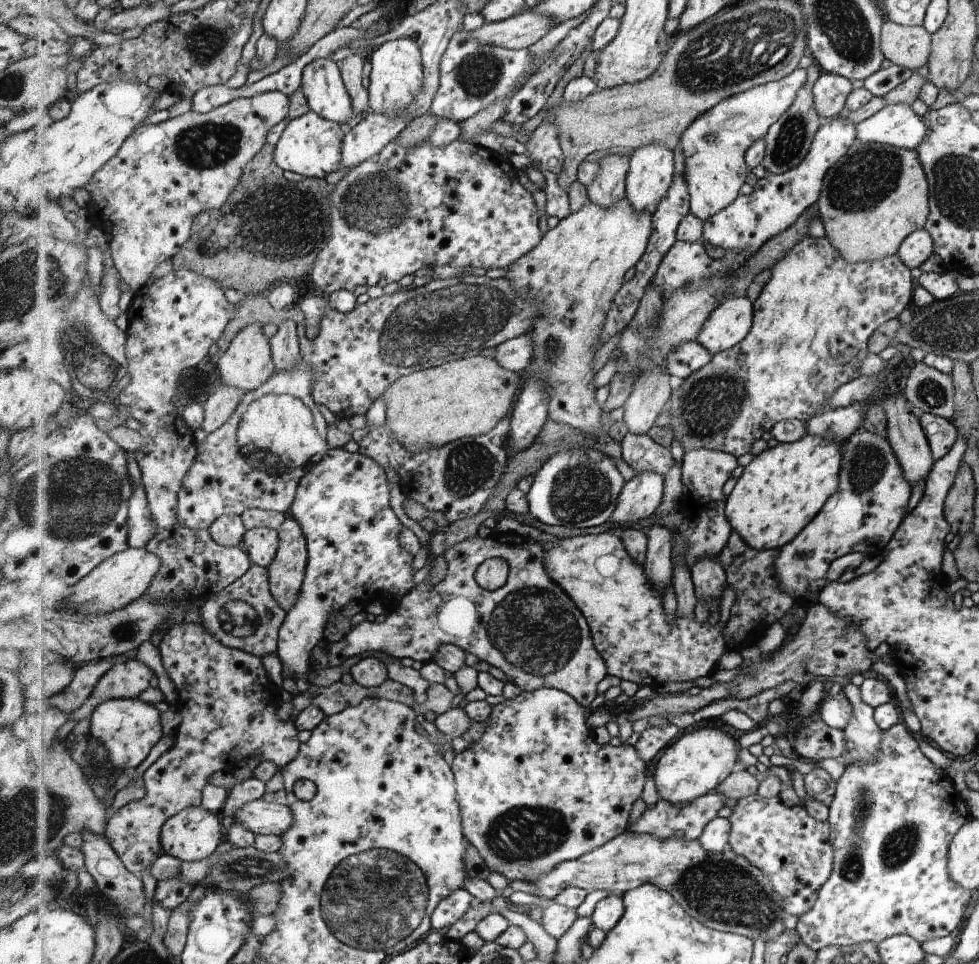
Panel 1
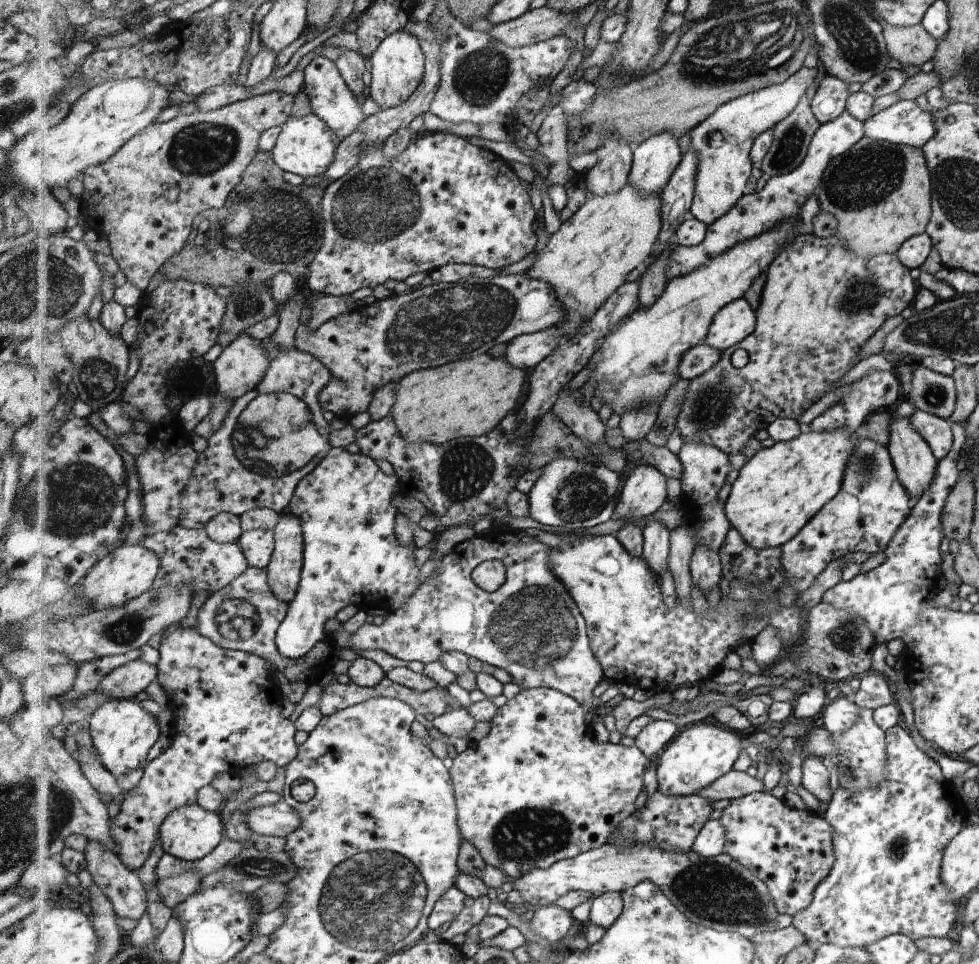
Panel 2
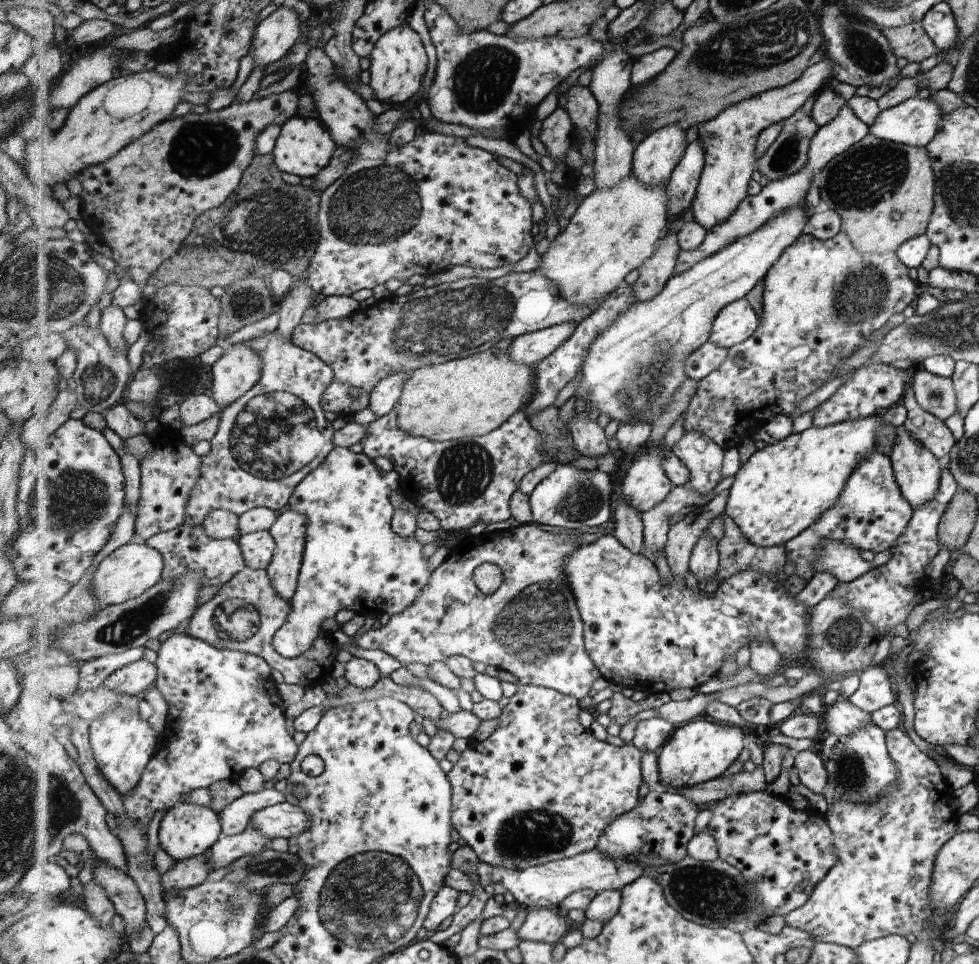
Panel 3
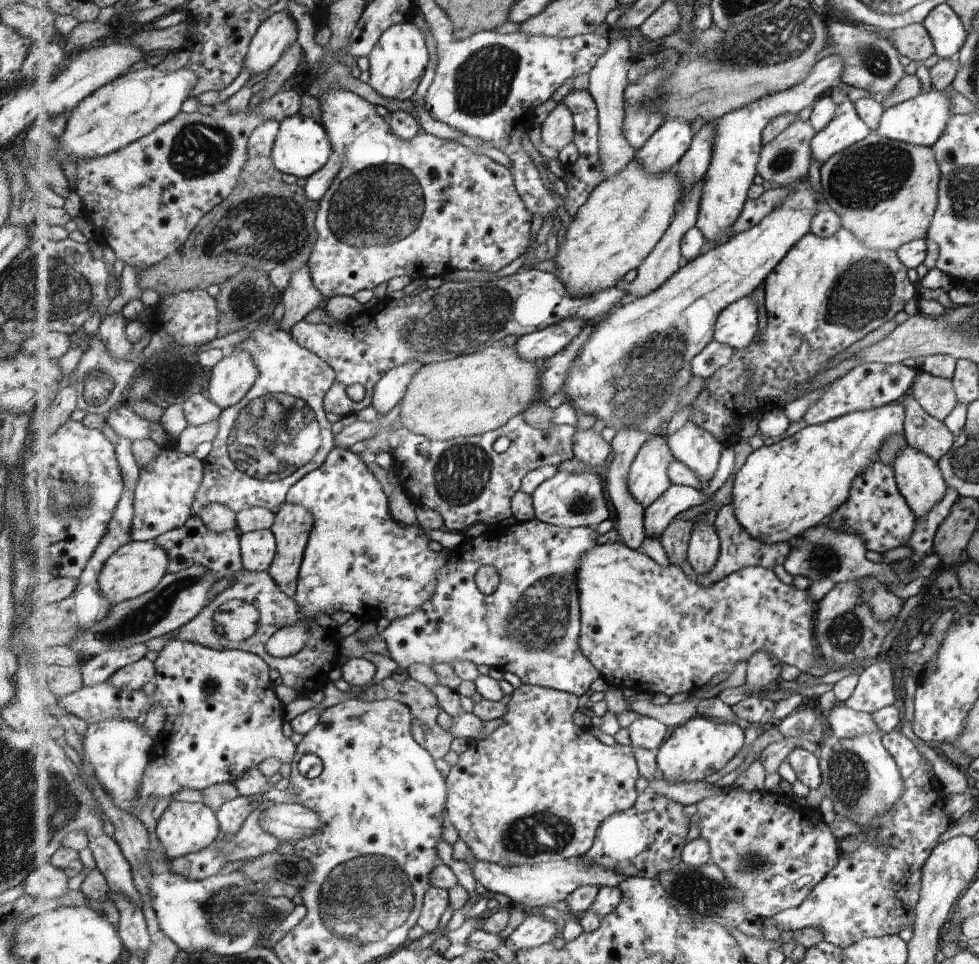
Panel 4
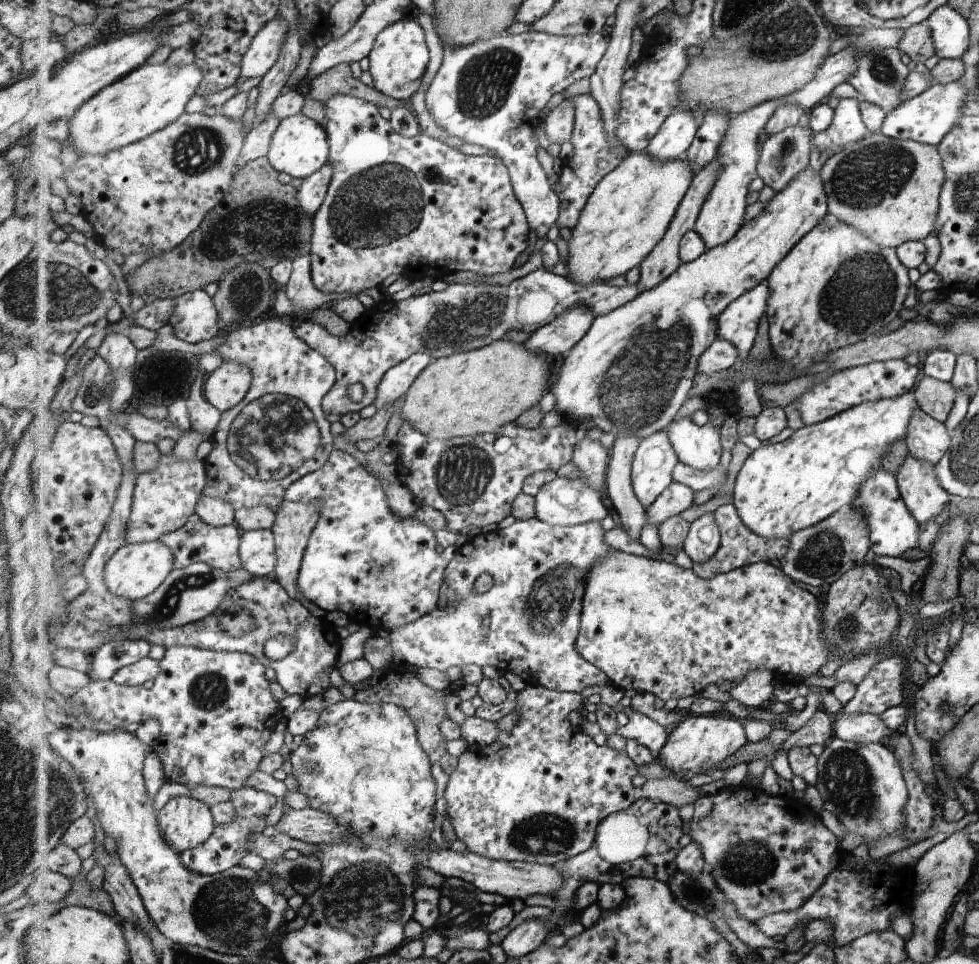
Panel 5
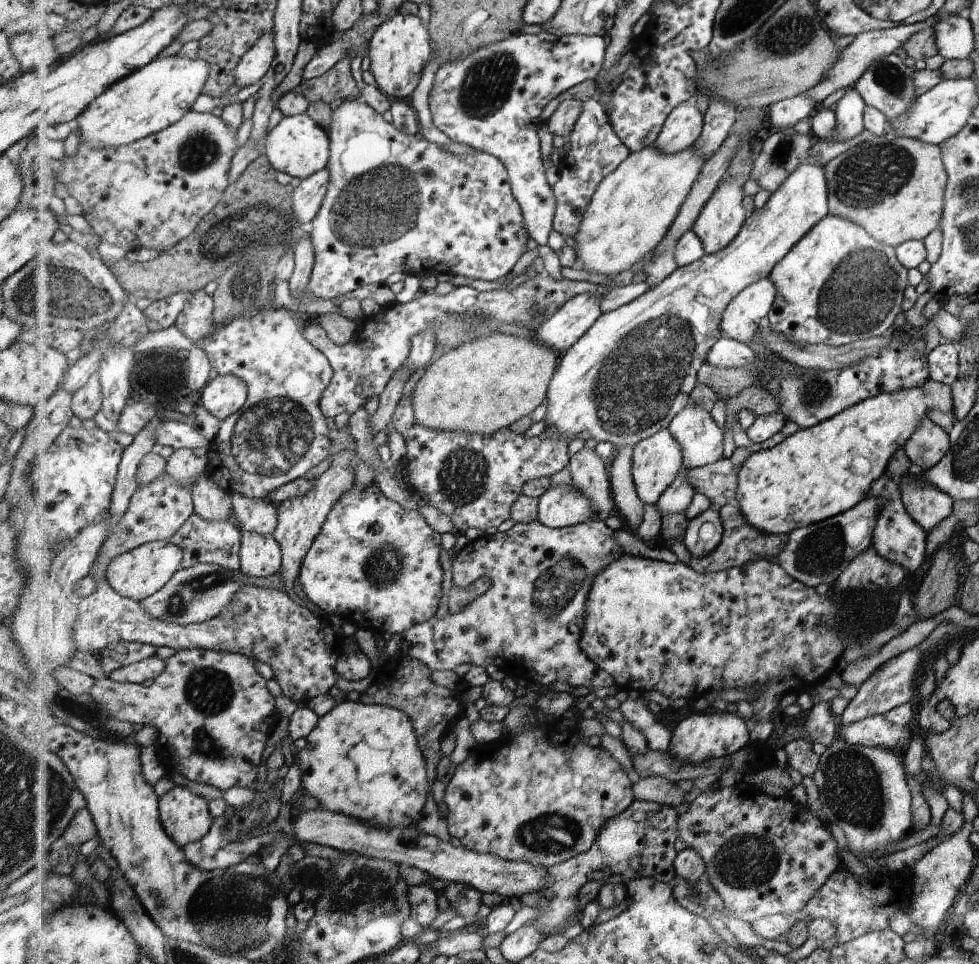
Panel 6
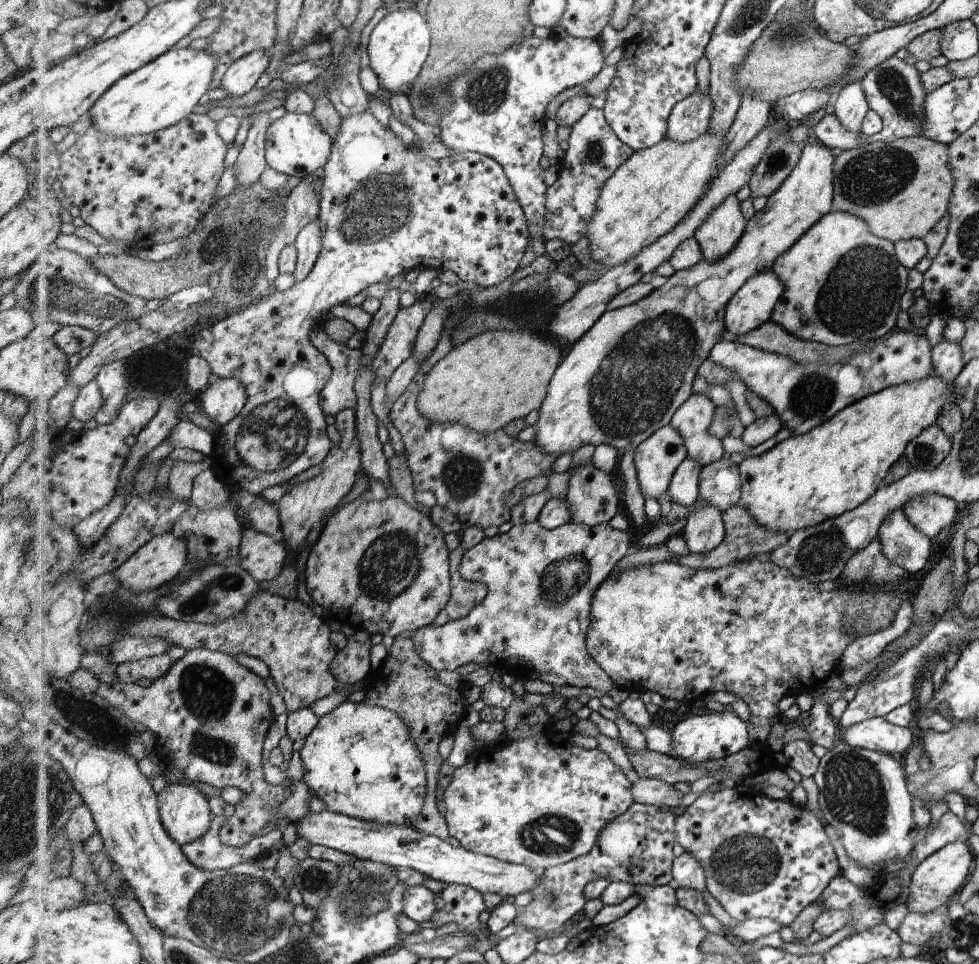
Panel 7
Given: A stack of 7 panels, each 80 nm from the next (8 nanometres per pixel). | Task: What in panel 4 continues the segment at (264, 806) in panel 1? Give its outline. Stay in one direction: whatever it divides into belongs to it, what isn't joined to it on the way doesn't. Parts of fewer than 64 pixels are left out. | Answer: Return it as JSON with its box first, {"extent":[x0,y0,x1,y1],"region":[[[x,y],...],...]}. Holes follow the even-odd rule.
{"extent":[260,802,324,842],"region":[[[299,802],[265,807],[260,815],[260,826],[279,840],[292,842],[309,838],[324,827],[319,814]]]}

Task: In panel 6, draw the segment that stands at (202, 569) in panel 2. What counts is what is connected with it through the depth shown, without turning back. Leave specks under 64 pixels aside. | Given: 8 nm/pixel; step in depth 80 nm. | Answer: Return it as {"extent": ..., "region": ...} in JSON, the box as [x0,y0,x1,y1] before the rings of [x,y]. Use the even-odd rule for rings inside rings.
{"extent":[170,512,242,571],"region":[[[194,512],[181,526],[180,529],[170,538],[173,544],[180,546],[183,551],[182,566],[189,568],[197,563],[213,563],[223,568],[240,571],[240,548],[242,545],[242,529],[233,518],[224,521],[205,522]],[[203,544],[209,544],[213,550],[227,550],[227,552],[201,552]]]}

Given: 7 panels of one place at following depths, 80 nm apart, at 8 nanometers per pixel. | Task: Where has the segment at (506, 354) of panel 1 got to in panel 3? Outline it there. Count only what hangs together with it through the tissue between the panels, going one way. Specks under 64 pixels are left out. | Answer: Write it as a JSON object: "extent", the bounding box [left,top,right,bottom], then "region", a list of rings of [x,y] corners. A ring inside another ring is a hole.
{"extent":[507,323,577,366],"region":[[[563,323],[517,337],[507,350],[518,363],[536,366],[544,358],[553,354],[576,331],[577,323]]]}

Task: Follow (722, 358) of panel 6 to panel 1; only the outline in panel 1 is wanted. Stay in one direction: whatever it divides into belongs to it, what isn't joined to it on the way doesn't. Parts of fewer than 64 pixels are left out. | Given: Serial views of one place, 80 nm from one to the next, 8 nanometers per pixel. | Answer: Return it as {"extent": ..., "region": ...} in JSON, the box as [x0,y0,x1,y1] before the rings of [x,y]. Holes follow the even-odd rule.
{"extent":[668,341,714,379],"region":[[[699,341],[681,343],[672,355],[668,356],[668,370],[673,376],[687,379],[700,368],[708,365],[714,359],[714,354],[709,352],[705,345]]]}

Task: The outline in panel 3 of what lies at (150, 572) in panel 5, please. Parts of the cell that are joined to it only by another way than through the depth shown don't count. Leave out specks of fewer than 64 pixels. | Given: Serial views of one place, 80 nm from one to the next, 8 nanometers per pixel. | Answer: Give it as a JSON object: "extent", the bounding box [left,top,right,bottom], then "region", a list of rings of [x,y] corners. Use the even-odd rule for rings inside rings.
{"extent":[92,542,164,609],"region":[[[131,542],[114,550],[101,562],[93,577],[92,590],[100,600],[103,609],[111,605],[118,605],[129,599],[140,597],[161,581],[164,566],[164,556],[159,550],[146,542]]]}

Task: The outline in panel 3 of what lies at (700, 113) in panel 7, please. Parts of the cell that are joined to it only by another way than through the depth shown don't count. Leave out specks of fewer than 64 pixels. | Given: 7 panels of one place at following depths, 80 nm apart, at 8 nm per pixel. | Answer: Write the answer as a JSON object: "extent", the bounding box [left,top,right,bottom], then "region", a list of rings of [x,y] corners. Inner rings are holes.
{"extent":[632,125,687,186],"region":[[[680,125],[653,131],[637,143],[632,174],[649,186],[665,185],[684,158],[687,140]]]}

